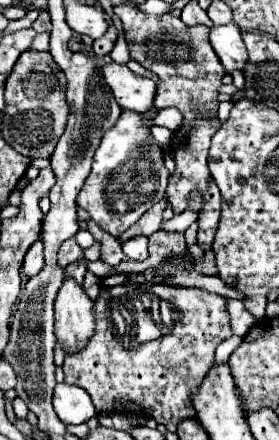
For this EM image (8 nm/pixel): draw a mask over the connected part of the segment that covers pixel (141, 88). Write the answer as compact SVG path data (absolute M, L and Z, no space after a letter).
M111 63L101 69L105 81L109 83L117 103L123 109L135 111L135 113L149 113L153 109L153 99L157 85L151 79L139 77L129 71L129 67Z

